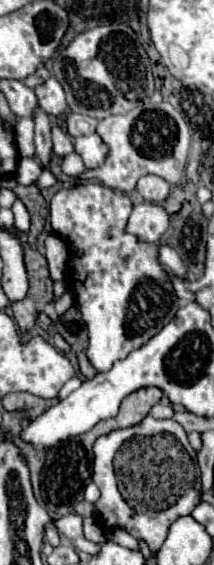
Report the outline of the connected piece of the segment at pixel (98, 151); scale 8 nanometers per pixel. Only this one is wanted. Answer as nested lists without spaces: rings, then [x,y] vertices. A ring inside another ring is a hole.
[[[98,134],[76,138],[74,150],[84,158],[84,164],[88,170],[102,166],[102,162],[108,156],[108,146],[104,144],[104,140]]]

